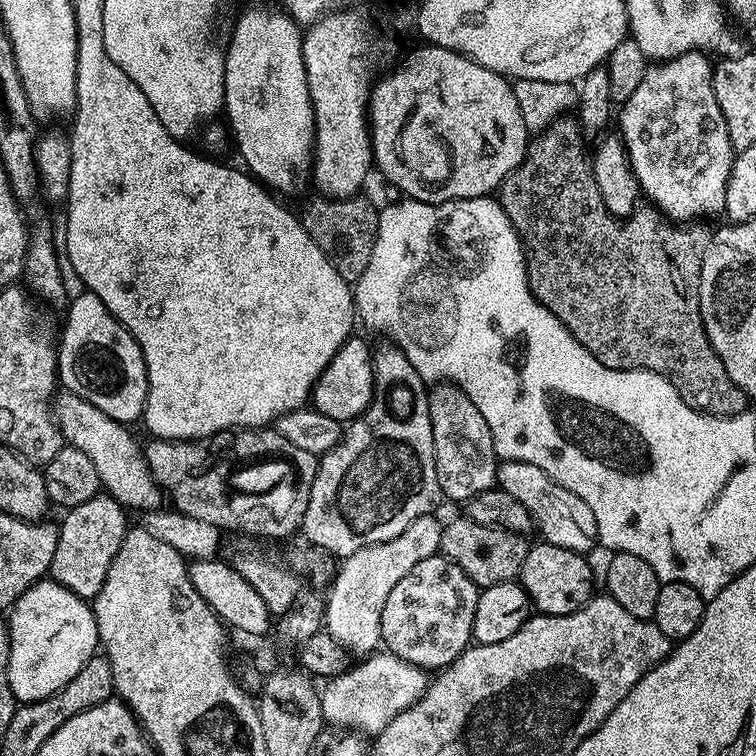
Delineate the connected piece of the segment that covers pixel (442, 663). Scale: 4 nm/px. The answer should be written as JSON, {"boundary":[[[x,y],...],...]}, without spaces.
{"boundary":[[[437,554],[418,562],[382,606],[383,647],[393,656],[402,658],[425,670],[443,670],[459,658],[470,646],[474,624],[474,606],[481,589],[452,560]]]}

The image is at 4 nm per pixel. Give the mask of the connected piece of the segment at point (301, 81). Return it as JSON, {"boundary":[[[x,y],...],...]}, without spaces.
{"boundary":[[[248,8],[236,20],[236,25],[232,28],[232,41],[224,52],[224,106],[223,115],[228,115],[227,131],[236,139],[236,144],[240,147],[240,156],[244,159],[243,167],[261,184],[267,186],[273,193],[292,192],[296,188],[296,179],[300,176],[300,171],[309,167],[314,156],[314,125],[312,122],[312,103],[308,93],[308,83],[306,82],[306,66],[302,58],[302,28],[297,24],[287,12],[272,8]]]}

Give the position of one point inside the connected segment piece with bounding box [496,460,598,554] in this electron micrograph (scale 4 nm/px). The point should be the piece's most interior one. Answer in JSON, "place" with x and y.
{"place":[564,520]}

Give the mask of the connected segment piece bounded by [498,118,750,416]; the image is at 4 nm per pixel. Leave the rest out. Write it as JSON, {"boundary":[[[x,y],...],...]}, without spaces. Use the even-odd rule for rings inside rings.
{"boundary":[[[575,119],[553,120],[551,124],[537,131],[529,139],[523,162],[501,182],[498,189],[498,199],[502,210],[510,218],[512,225],[516,227],[516,233],[520,235],[520,243],[524,246],[528,262],[528,285],[536,295],[536,301],[546,306],[546,310],[550,310],[550,314],[554,314],[554,318],[558,318],[558,322],[562,322],[562,326],[570,330],[572,337],[582,346],[586,346],[586,350],[590,350],[590,354],[594,354],[598,362],[602,362],[602,366],[627,372],[643,370],[658,374],[666,378],[666,382],[670,382],[674,390],[678,390],[682,402],[686,402],[686,406],[690,406],[695,412],[702,412],[709,416],[734,416],[737,412],[749,411],[749,398],[741,388],[734,386],[730,374],[726,374],[726,366],[722,366],[722,358],[714,354],[714,346],[710,346],[710,338],[706,338],[706,330],[700,313],[702,262],[704,261],[704,250],[712,240],[713,229],[707,228],[704,225],[707,223],[704,222],[673,222],[663,212],[652,206],[637,207],[631,216],[623,218],[609,214],[602,202],[602,194],[598,194],[598,186],[594,182],[594,174],[589,157],[586,155],[586,148],[584,152],[584,139],[586,139],[585,133]]]}

